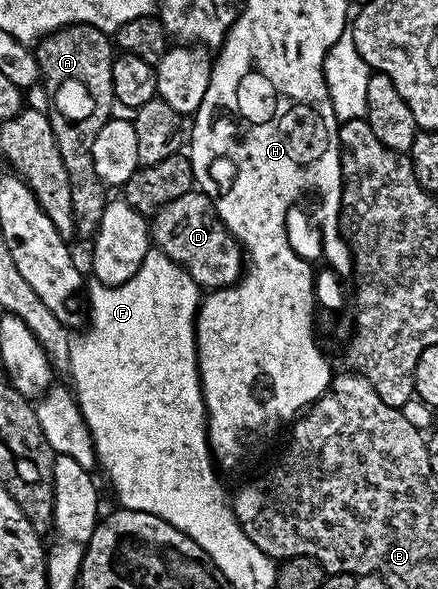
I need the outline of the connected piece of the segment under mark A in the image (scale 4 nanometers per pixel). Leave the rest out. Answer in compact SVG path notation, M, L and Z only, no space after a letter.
M73 23L39 39L33 48L33 53L38 58L41 82L43 84L46 82L46 91L50 94L48 114L52 133L56 137L56 149L60 149L60 157L64 160L64 169L68 173L68 185L72 185L74 229L79 236L90 237L97 231L100 217L108 202L108 188L100 181L100 177L96 177L96 169L92 169L92 141L96 141L96 133L104 129L104 125L116 111L112 93L112 65L116 47L107 32L96 29L92 25Z

